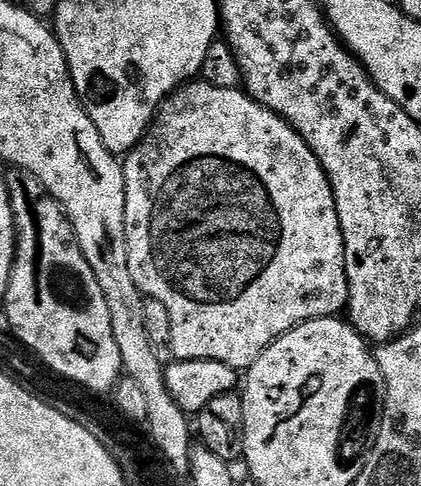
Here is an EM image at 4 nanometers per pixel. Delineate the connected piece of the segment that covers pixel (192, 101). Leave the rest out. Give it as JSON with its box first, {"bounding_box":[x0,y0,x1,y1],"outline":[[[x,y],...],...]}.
{"bounding_box":[122,79,348,370],"outline":[[[197,79],[176,89],[163,104],[160,105],[159,112],[151,128],[144,134],[144,139],[123,157],[122,167],[124,170],[124,185],[126,186],[126,242],[128,243],[128,253],[130,254],[130,275],[134,278],[134,286],[145,298],[162,302],[166,306],[166,314],[170,314],[170,338],[172,339],[172,354],[177,361],[181,360],[209,360],[210,362],[224,363],[228,367],[237,370],[247,370],[251,368],[253,362],[265,352],[275,340],[284,336],[290,330],[294,330],[299,324],[305,324],[311,320],[321,320],[324,316],[335,317],[343,313],[348,307],[348,279],[346,278],[346,262],[344,261],[344,235],[342,226],[338,218],[338,210],[334,202],[332,193],[332,183],[328,180],[328,175],[318,162],[314,150],[310,146],[302,143],[300,135],[286,123],[278,114],[274,114],[266,106],[262,106],[249,96],[247,91],[240,88],[222,89],[219,86],[210,85],[204,79]]]}

